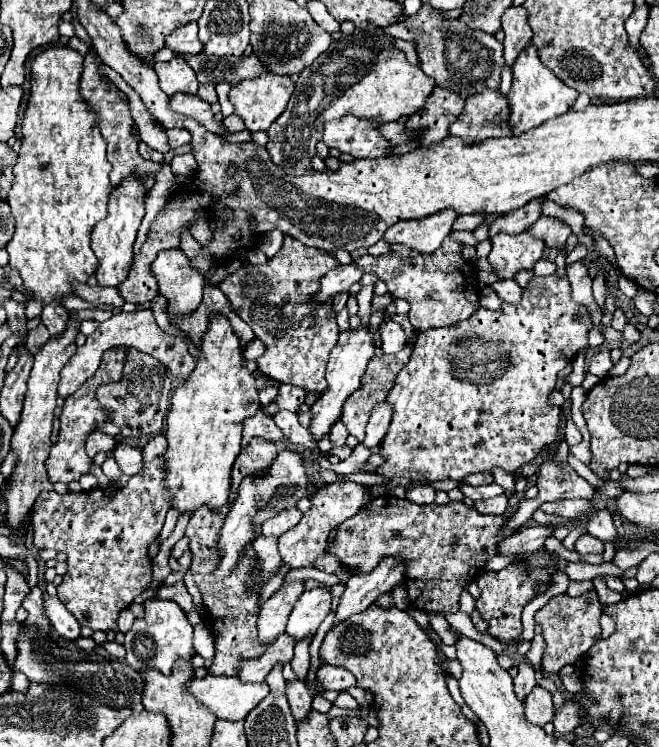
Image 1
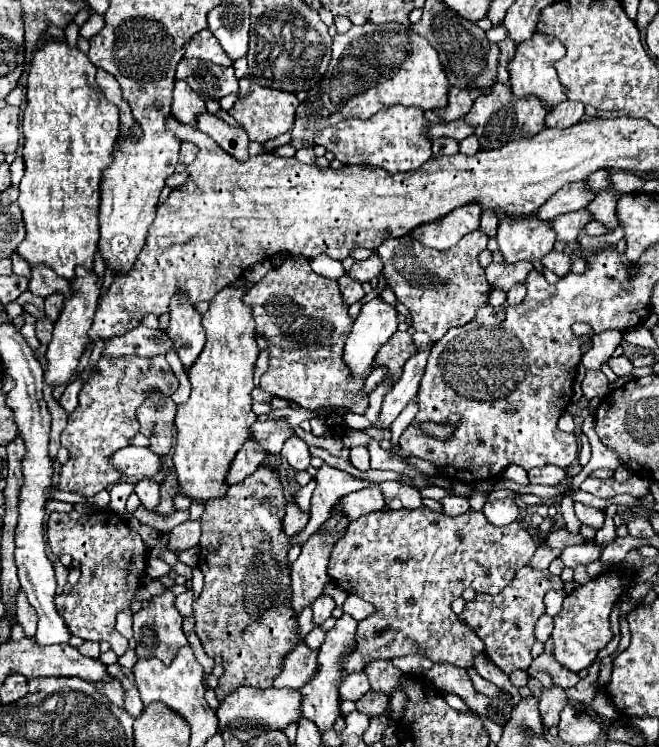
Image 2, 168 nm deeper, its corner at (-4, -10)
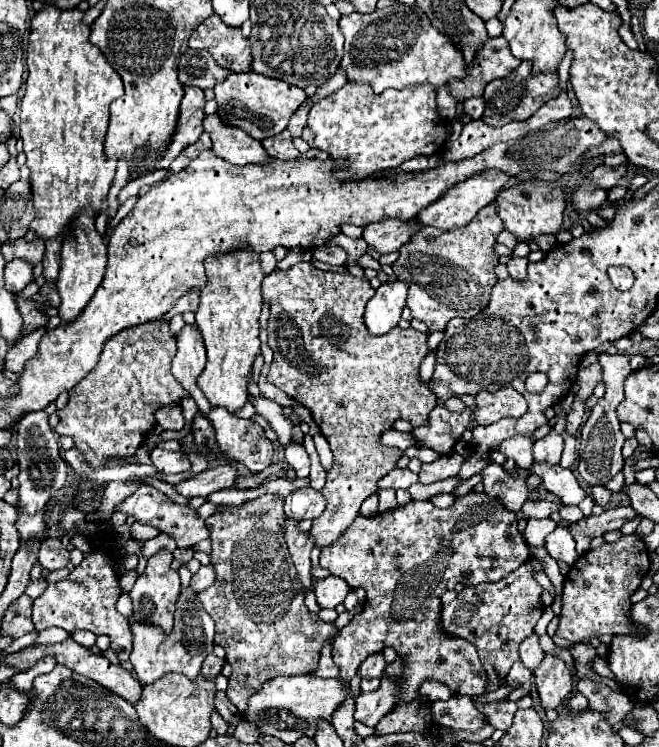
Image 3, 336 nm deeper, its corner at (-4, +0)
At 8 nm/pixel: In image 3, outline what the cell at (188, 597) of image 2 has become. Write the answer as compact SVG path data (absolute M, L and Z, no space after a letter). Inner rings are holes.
M212 565L200 567L198 573L192 575L192 587L194 589L200 589L200 591L204 591L210 585L214 585L214 581L216 581L216 571L214 571Z

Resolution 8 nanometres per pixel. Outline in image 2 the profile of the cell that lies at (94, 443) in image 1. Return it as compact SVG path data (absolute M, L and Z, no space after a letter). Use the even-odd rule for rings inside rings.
M132 445L114 451L108 457L108 461L122 473L122 479L130 483L136 483L138 479L144 477L154 477L162 467L162 461L156 453L152 453L146 447L132 447Z

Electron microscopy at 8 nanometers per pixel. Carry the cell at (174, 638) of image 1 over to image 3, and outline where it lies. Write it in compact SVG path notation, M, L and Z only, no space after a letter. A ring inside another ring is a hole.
M162 549L156 555L152 555L148 559L146 571L142 575L138 575L132 591L130 591L130 599L134 605L134 619L140 623L150 623L150 625L158 625L162 627L166 633L170 633L172 623L174 623L174 609L176 609L176 597L180 593L180 577L178 571L172 569L172 553Z

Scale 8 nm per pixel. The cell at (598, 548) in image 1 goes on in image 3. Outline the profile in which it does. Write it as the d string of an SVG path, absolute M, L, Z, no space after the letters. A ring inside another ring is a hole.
M556 527L548 537L546 537L546 543L544 543L546 551L550 553L550 557L554 557L556 561L564 561L568 565L574 565L578 555L576 555L576 543L570 535L570 531L566 527Z

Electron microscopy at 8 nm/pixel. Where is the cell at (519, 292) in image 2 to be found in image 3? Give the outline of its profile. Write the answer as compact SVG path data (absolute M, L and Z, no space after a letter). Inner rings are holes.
M510 257L508 261L508 271L514 279L522 281L526 277L526 265L528 265L528 259L526 257Z

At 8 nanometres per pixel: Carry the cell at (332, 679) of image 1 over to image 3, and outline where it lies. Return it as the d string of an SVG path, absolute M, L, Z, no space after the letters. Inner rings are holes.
M380 651L380 653L370 655L370 657L362 663L358 675L360 675L360 677L382 677L384 667L386 667L386 661L384 661L384 653Z

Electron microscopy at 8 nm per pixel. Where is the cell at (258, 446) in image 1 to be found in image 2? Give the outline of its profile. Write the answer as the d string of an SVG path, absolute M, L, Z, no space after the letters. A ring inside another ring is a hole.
M260 465L248 479L232 485L224 499L218 499L218 503L206 503L200 519L202 537L198 567L204 573L204 589L194 603L194 631L200 637L206 653L220 653L224 659L224 673L214 689L218 699L228 695L232 687L240 685L260 689L272 687L272 679L276 677L276 671L280 671L282 655L286 655L292 649L292 643L296 643L298 619L292 615L292 607L288 607L288 537L284 531L280 531L284 507L286 497L278 469Z

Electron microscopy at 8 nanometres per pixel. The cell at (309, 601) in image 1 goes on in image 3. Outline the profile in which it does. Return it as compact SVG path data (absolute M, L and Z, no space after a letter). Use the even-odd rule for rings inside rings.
M328 575L326 579L322 579L322 581L316 583L314 591L316 591L316 599L318 599L320 607L334 609L336 605L340 605L346 599L350 587L340 577Z

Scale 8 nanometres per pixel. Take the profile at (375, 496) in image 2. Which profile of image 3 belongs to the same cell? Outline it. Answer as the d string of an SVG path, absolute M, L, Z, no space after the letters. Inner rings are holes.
M394 469L380 481L380 489L408 489L412 483L418 483L418 475L412 473L410 469Z

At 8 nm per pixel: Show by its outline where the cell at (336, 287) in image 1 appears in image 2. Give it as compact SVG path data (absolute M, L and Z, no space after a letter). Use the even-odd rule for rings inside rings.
M374 253L372 259L356 261L356 263L346 271L346 275L348 275L350 279L354 279L354 281L360 281L360 283L378 277L378 275L380 275L380 259L378 259L378 255Z

